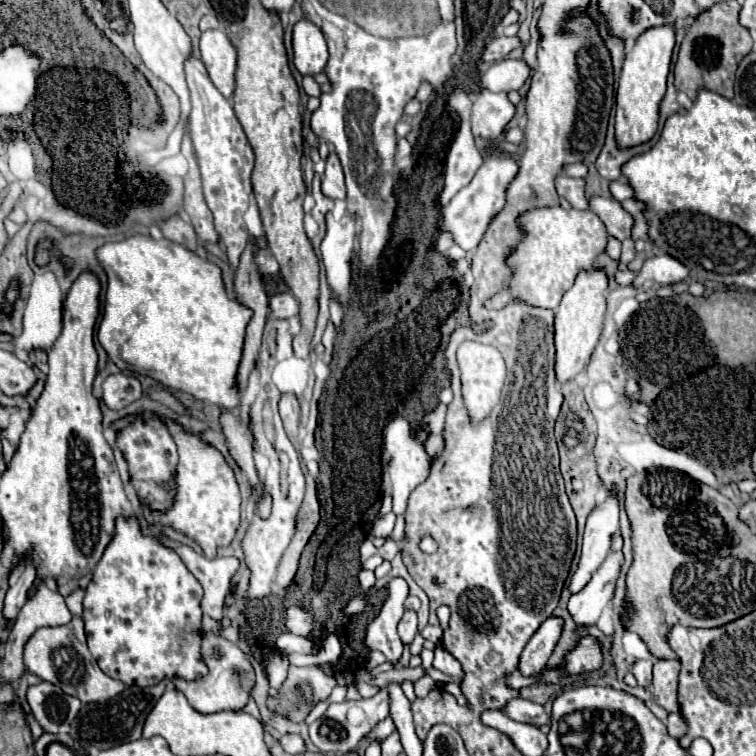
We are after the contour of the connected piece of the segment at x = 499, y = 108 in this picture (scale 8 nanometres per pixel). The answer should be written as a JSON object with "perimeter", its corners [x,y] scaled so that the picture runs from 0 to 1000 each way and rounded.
{"perimeter":[[[635,119],[627,127],[627,138],[624,138],[624,177],[632,183],[640,183],[640,185],[656,185],[680,151],[683,151],[683,140],[672,132],[669,122],[656,124],[648,119]]]}

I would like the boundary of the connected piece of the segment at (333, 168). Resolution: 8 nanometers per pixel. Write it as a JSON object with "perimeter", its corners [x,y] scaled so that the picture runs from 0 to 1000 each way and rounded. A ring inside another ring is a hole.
{"perimeter":[[[437,201],[431,212],[431,228],[426,238],[426,254],[434,262],[455,265],[458,262],[458,246],[455,246],[455,228],[450,220],[450,212],[444,209],[444,201]]]}

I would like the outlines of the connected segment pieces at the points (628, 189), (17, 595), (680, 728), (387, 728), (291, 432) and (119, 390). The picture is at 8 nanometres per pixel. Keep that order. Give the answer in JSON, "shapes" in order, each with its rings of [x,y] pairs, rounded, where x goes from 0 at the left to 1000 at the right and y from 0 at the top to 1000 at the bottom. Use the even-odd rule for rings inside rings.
{"shapes":[[[[812,238],[807,243],[807,254],[815,265],[828,265],[828,262],[836,262],[836,246],[831,246],[828,238]]],[[[37,743],[32,749],[26,765],[8,783],[8,791],[5,791],[5,812],[8,812],[11,820],[19,820],[21,812],[26,810],[26,804],[34,799],[37,780],[45,775],[45,770],[48,770],[48,749],[42,743]]],[[[899,942],[884,947],[881,963],[884,963],[886,974],[892,974],[892,976],[902,976],[905,974],[905,966],[910,966],[910,960],[905,960],[905,950],[899,950]]],[[[513,947],[513,950],[505,952],[505,955],[503,955],[503,958],[500,958],[500,960],[497,960],[487,974],[489,974],[492,979],[495,979],[495,976],[497,976],[497,979],[508,979],[508,976],[511,976],[516,968],[521,968],[521,966],[524,966],[524,960],[521,960],[519,950]]],[[[376,521],[370,529],[370,550],[376,556],[376,569],[381,574],[381,579],[392,587],[392,574],[394,574],[394,553],[397,553],[397,540],[394,540],[394,529],[386,521]]],[[[148,495],[135,508],[135,529],[146,542],[161,542],[185,526],[188,513],[177,497]]]]}

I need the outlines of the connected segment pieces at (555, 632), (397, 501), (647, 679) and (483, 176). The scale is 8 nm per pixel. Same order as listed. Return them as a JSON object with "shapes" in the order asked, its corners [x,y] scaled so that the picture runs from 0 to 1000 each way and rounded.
{"shapes":[[[[728,815],[717,823],[717,828],[709,833],[709,839],[701,844],[701,849],[696,852],[690,868],[688,868],[688,881],[685,886],[696,894],[709,892],[712,886],[717,886],[728,870],[728,865],[733,862],[741,841],[746,833],[746,817],[741,815]]],[[[524,550],[516,561],[512,561],[507,569],[508,574],[508,593],[513,598],[513,630],[516,630],[516,638],[519,638],[519,677],[521,680],[534,680],[537,675],[537,661],[542,656],[542,651],[561,640],[566,627],[569,627],[569,611],[571,606],[563,601],[561,595],[561,587],[553,585],[545,571],[542,571],[542,561],[532,553],[532,550]]],[[[844,873],[836,881],[836,889],[839,889],[841,899],[844,899],[844,907],[860,910],[860,905],[862,905],[862,876],[860,873]]],[[[646,209],[632,222],[630,233],[619,246],[614,246],[590,275],[585,275],[585,304],[595,304],[601,310],[601,317],[616,331],[624,333],[635,323],[635,315],[640,312],[640,304],[648,299],[651,288],[667,275],[669,270],[669,249],[677,235],[685,230],[685,217],[677,209]]]]}

